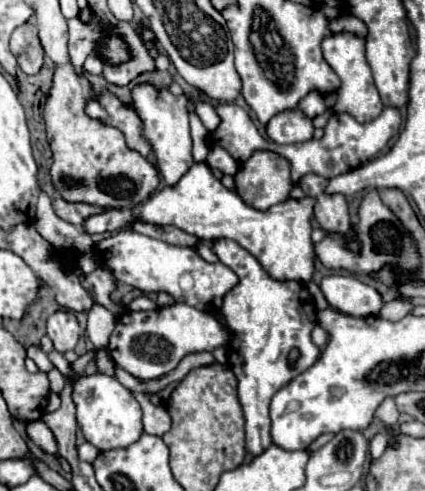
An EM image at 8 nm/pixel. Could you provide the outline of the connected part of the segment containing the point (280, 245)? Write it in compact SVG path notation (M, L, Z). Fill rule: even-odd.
M196 162L174 186L164 186L142 206L134 210L106 210L104 214L90 216L90 220L84 224L84 230L88 234L120 230L136 218L150 224L174 224L180 230L208 242L230 238L256 256L266 272L270 272L270 276L276 280L302 280L306 284L314 272L314 246L310 240L312 206L314 200L304 196L300 200L280 202L268 210L256 210L248 206L236 192L224 188L206 162Z

